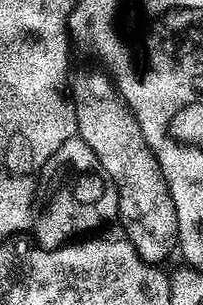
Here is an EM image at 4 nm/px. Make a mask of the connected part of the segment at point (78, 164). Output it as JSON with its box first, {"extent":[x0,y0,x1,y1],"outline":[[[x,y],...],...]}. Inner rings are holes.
{"extent":[32,137,119,251],"outline":[[[80,137],[66,141],[42,169],[32,220],[32,235],[37,246],[49,251],[65,247],[79,237],[97,232],[94,231],[97,227],[113,219],[115,222],[119,215],[118,187],[108,177],[104,165],[100,165],[100,157]]]}

